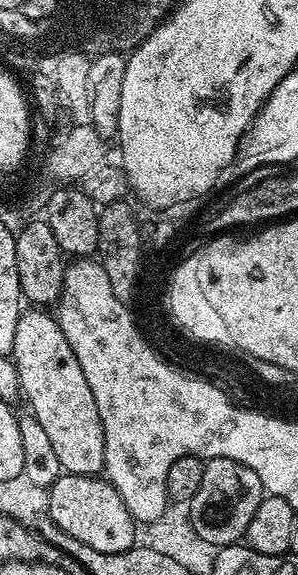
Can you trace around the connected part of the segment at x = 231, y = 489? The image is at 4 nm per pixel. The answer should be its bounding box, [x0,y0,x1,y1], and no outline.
[188,458,263,548]

